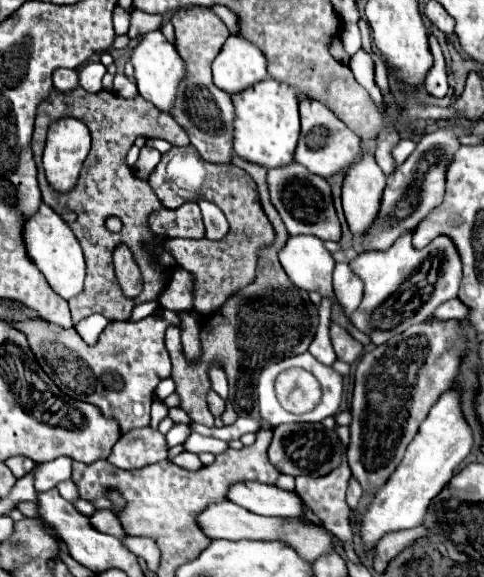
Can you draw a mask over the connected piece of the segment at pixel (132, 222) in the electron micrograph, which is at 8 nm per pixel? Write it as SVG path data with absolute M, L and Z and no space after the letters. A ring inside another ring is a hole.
M75 88L71 92L53 92L49 96L49 102L43 102L37 110L35 118L35 130L31 138L31 148L35 154L35 162L39 166L39 188L43 192L43 202L51 206L73 230L75 238L79 240L85 262L87 262L87 278L85 278L85 288L77 298L69 300L73 324L81 322L93 312L103 314L111 322L127 322L131 320L131 312L137 304L157 300L165 288L167 288L167 276L169 272L177 266L173 256L165 250L165 240L167 236L153 234L149 228L149 214L163 210L165 206L161 200L155 196L151 190L149 182L141 180L135 176L133 168L125 162L127 150L133 146L135 138L143 136L146 139L163 138L173 146L189 146L190 140L187 133L169 114L161 114L151 102L145 98L121 98L115 92L101 90L97 94L89 94L83 88ZM59 116L73 116L81 120L89 130L93 138L91 154L85 160L85 166L81 170L81 178L77 182L77 188L71 190L69 194L55 192L49 182L45 180L43 168L41 168L41 154L43 154L43 134L47 134L51 122L59 120ZM107 216L119 216L123 220L123 230L119 234L109 234L105 230L105 218ZM119 244L127 244L129 250L133 252L141 274L143 274L143 292L135 298L129 298L123 294L119 280L113 270L113 250ZM147 244L153 244L157 250L157 264L149 260L149 250Z

